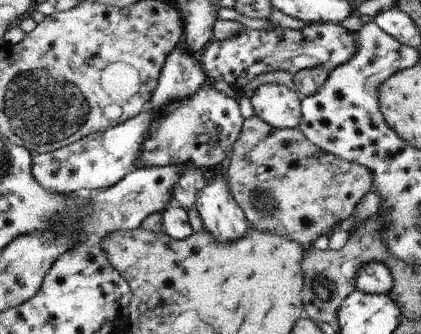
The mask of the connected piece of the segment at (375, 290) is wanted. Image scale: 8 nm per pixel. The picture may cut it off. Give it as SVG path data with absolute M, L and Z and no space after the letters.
M378 260L364 264L356 278L356 289L365 294L391 294L394 284L391 268Z

